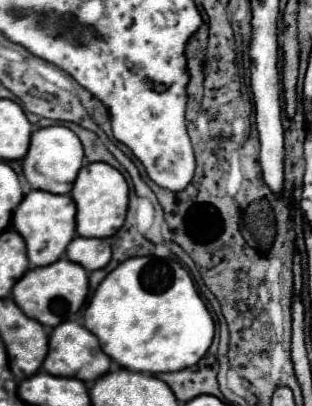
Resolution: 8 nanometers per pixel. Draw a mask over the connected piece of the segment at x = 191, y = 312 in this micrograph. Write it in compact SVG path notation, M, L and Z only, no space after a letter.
M131 257L123 261L101 281L85 309L83 319L85 327L99 337L101 349L123 369L137 373L165 373L187 369L207 353L215 337L215 323L205 303L201 301L189 273L177 259Z

